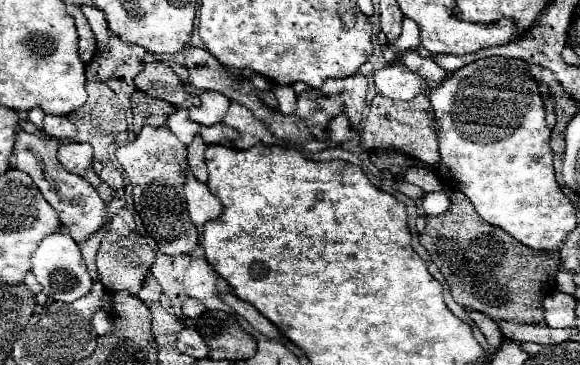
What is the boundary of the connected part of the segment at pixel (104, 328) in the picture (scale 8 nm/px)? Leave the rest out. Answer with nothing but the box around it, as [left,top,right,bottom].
[94,310,112,336]

